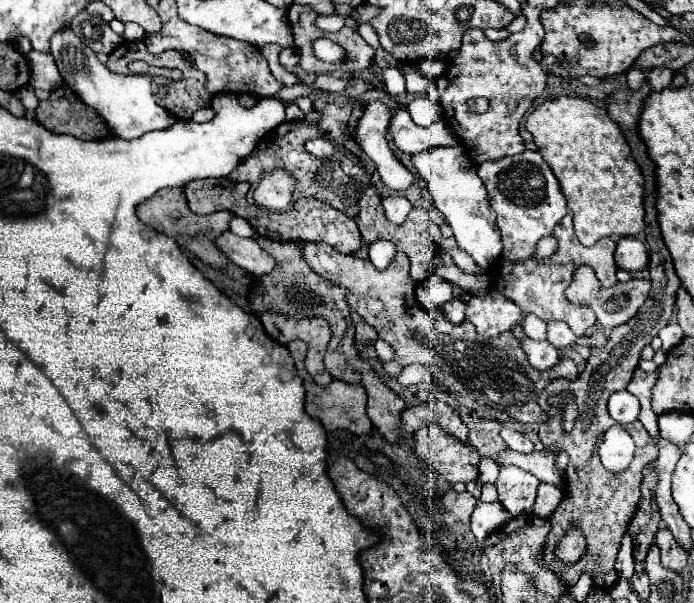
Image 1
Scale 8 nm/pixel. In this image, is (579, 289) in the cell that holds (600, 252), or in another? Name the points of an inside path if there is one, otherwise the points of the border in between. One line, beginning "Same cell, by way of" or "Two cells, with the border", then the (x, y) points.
Two cells, with the border (587, 308), (572, 304), (565, 295), (567, 287), (572, 283), (573, 271), (578, 266), (591, 266), (595, 275), (604, 286)

